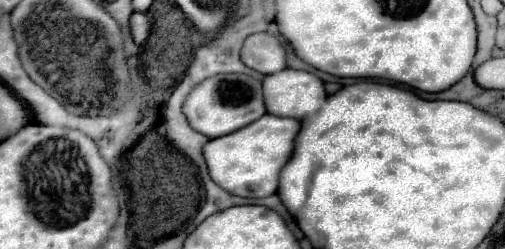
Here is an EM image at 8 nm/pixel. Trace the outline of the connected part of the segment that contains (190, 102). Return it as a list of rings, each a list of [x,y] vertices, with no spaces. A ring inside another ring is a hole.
[[[216,75],[208,81],[200,83],[192,93],[188,95],[184,103],[184,113],[192,125],[192,129],[204,133],[210,139],[224,137],[228,133],[234,133],[262,115],[266,115],[264,105],[264,89],[262,81],[250,77],[250,75]]]

